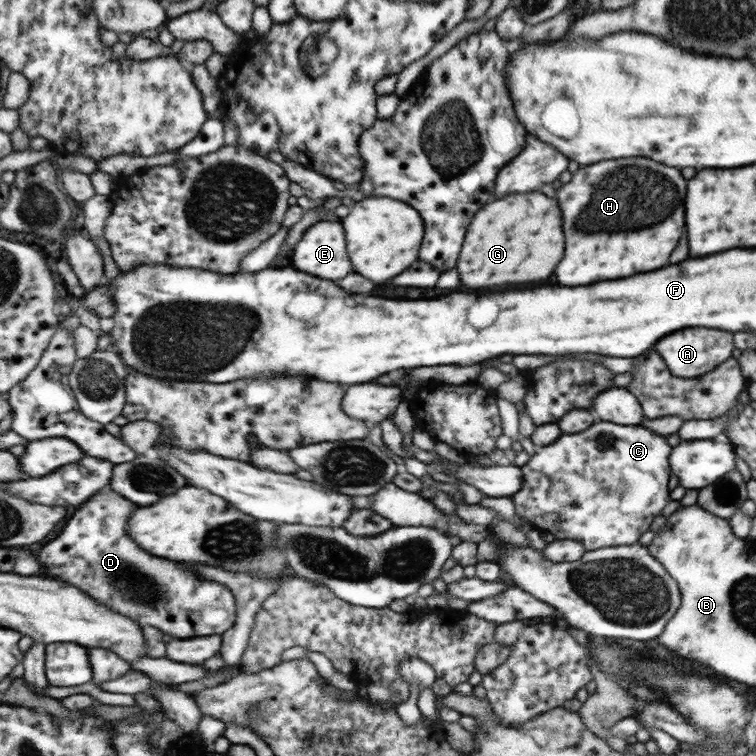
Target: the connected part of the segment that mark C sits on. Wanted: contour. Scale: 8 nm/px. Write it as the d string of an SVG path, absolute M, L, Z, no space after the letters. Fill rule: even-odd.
M611 421L596 422L580 433L563 434L552 444L537 448L534 456L520 467L523 488L514 497L508 497L513 499L515 512L520 517L540 532L552 533L555 540L576 541L588 551L634 544L644 532L648 532L652 520L662 514L670 500L670 450L666 437L641 425L618 426Z

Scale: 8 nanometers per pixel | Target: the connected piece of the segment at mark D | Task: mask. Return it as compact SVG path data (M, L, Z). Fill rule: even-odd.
M98 494L88 504L80 506L76 510L68 527L52 544L48 544L40 552L40 560L52 568L52 578L76 584L78 588L84 588L86 592L92 592L98 600L104 600L106 604L116 612L124 612L126 616L132 616L134 620L140 620L140 624L156 626L156 628L172 634L176 638L196 638L196 636L210 636L210 634L222 634L226 632L234 620L236 620L236 602L232 592L216 582L200 580L194 572L188 572L190 568L182 562L164 560L160 556L154 556L138 546L138 542L128 536L128 520L140 506L132 500L124 498L122 494Z

